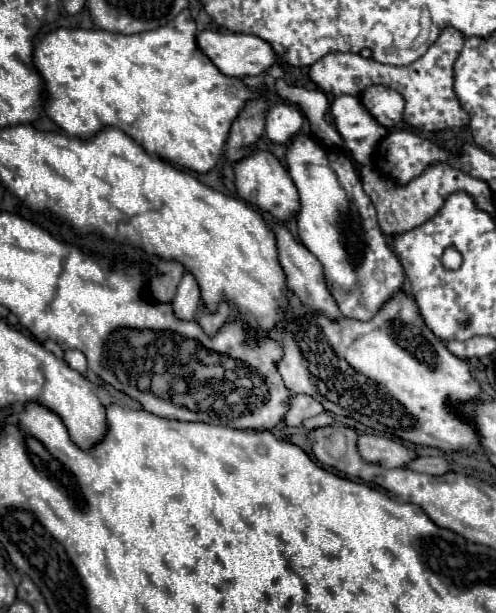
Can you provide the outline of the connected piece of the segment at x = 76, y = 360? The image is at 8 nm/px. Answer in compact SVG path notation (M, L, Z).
M65 351L65 361L69 363L69 367L77 369L79 373L87 373L87 361L81 351Z

